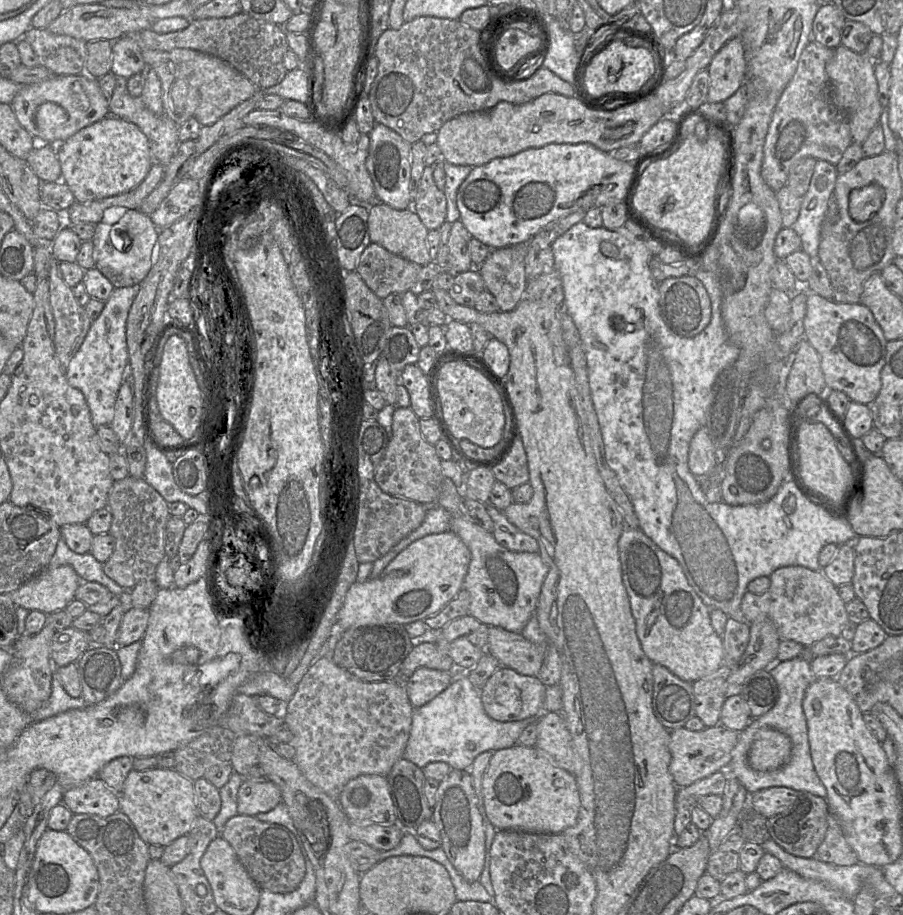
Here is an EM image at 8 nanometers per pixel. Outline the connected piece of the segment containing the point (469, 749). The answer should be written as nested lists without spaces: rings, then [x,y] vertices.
[[[464,671],[435,698],[414,710],[402,758],[420,769],[432,762],[445,762],[452,769],[470,770],[474,760],[481,753],[498,751],[518,744],[523,730],[539,718],[540,714],[510,722],[492,719],[484,710],[479,689],[468,678],[467,671]]]

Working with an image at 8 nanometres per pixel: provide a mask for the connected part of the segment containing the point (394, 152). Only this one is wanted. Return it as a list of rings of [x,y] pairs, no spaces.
[[[376,124],[369,134],[366,168],[372,179],[376,201],[396,210],[407,209],[411,202],[411,145],[392,129]]]

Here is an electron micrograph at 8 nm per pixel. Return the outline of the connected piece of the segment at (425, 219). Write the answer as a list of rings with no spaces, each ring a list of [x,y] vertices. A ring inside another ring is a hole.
[[[425,166],[415,193],[415,210],[428,230],[439,230],[446,221],[447,200],[433,178],[433,166]]]

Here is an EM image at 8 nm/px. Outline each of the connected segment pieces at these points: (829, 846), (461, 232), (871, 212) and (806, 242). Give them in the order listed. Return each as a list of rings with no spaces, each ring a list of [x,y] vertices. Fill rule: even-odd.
[[[830,812],[825,838],[816,850],[814,859],[838,866],[850,866],[859,862],[856,852],[847,843],[838,820]]]
[[[461,220],[452,223],[448,239],[450,269],[456,273],[463,273],[474,268],[471,260],[470,243],[472,235]]]
[[[878,184],[853,189],[849,194],[849,215],[855,222],[866,222],[879,211],[884,198],[884,189]]]
[[[817,161],[809,189],[802,199],[799,217],[792,226],[801,238],[801,250],[812,260],[818,260],[822,226],[827,219],[837,177],[835,165]]]

